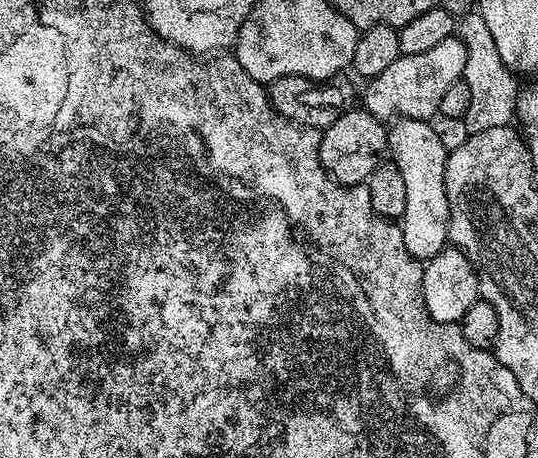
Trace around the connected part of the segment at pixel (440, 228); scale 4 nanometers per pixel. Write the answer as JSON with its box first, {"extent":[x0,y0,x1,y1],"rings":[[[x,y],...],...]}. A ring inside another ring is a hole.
{"extent":[387,118,451,260],"rings":[[[400,118],[387,132],[390,161],[395,162],[405,183],[405,210],[401,217],[405,248],[416,260],[428,260],[441,253],[448,245],[451,233],[449,196],[445,188],[449,146],[439,139],[431,125],[430,121],[421,118]]]}

